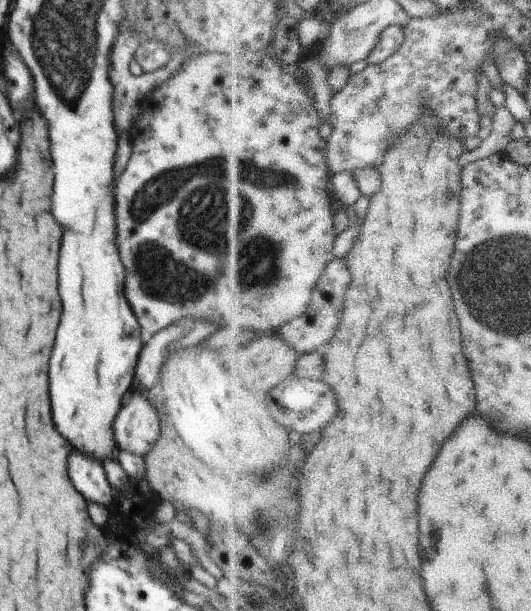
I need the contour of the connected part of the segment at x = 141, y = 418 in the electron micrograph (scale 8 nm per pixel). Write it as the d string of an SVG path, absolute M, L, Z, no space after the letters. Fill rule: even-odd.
M132 389L113 420L114 441L123 451L144 456L160 434L159 414L146 392Z

